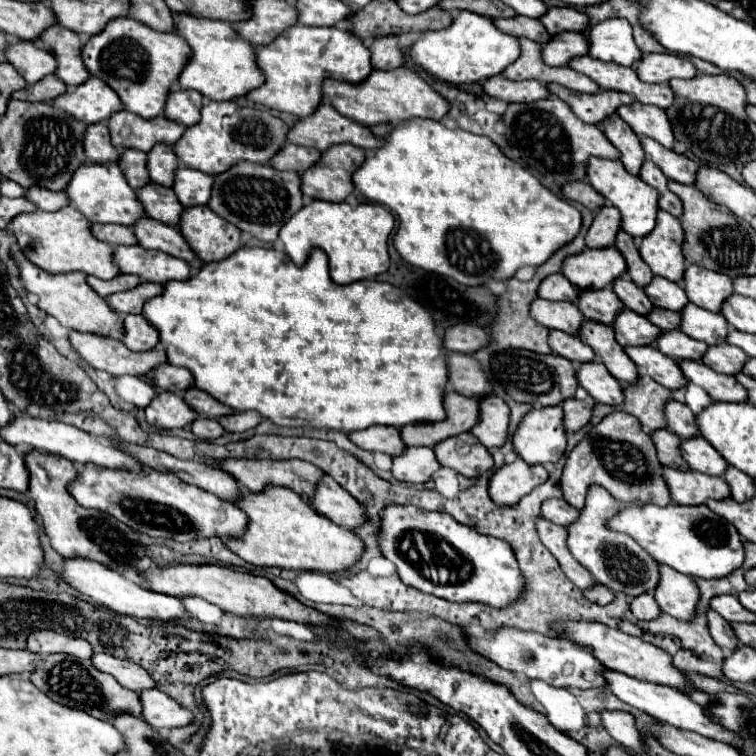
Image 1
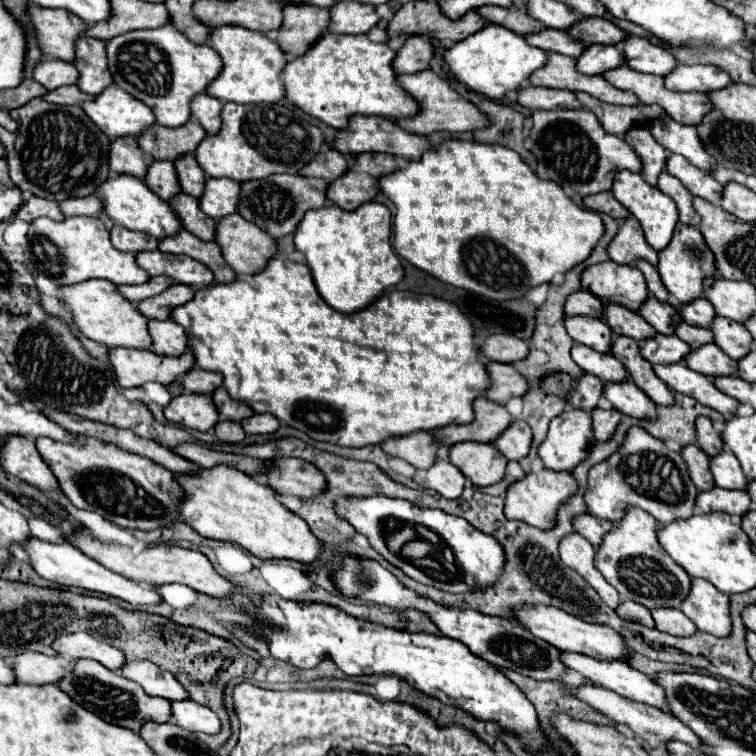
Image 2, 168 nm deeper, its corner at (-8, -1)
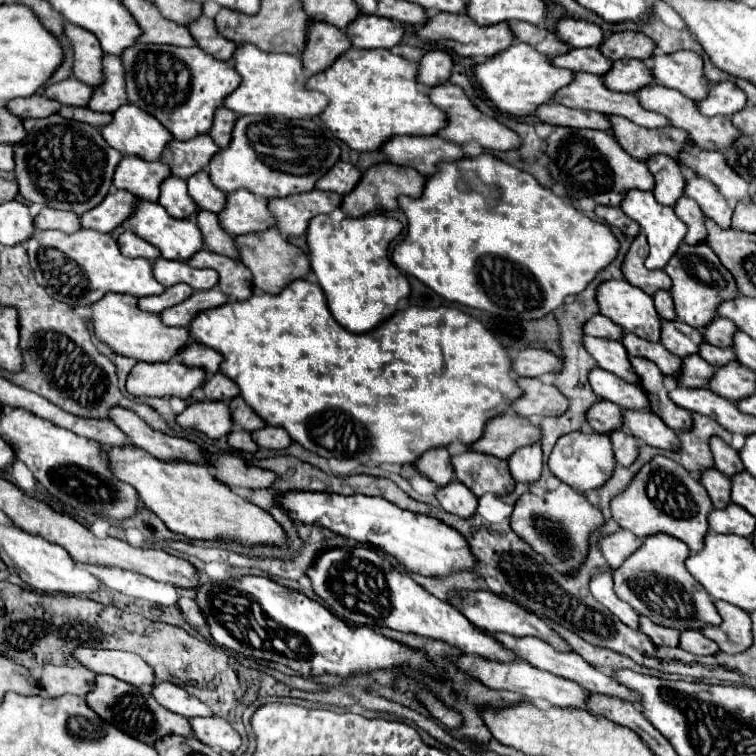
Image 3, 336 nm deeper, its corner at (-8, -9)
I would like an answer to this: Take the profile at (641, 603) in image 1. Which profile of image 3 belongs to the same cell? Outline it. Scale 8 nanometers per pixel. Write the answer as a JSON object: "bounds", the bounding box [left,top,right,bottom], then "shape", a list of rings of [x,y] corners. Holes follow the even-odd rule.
{"bounds":[679,630,719,656],"shape":[[[687,630],[687,632],[681,632],[681,640],[679,640],[679,646],[691,654],[701,654],[701,656],[709,656],[709,654],[717,654],[719,652],[719,646],[705,638],[699,630]]]}

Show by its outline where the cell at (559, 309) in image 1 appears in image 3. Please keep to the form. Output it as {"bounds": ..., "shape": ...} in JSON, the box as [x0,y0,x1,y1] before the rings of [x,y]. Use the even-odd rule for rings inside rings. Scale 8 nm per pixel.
{"bounds":[583,336,639,384],"shape":[[[585,336],[583,344],[585,344],[587,352],[597,360],[599,368],[613,372],[615,376],[623,378],[629,384],[639,384],[639,376],[633,370],[631,362],[629,362],[629,354],[625,354],[625,346],[621,342]]]}

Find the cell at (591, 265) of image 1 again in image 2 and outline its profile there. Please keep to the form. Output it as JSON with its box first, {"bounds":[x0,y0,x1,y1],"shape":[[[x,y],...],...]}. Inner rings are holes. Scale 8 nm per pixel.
{"bounds":[581,260,649,312],"shape":[[[613,260],[585,268],[581,274],[581,286],[601,302],[623,304],[633,312],[649,296],[643,274],[635,266],[623,266]]]}

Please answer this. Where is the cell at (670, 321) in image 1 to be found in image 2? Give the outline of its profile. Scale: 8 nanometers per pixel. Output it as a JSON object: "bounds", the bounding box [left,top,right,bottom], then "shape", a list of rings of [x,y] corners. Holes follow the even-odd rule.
{"bounds":[675,322,713,348],"shape":[[[685,322],[677,324],[675,334],[681,340],[685,340],[691,348],[699,348],[699,346],[703,346],[707,342],[713,342],[713,332],[709,328],[697,328],[697,326],[689,326]]]}

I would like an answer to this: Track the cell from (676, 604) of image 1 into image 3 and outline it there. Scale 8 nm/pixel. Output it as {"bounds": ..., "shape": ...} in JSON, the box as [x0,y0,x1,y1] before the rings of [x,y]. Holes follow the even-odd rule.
{"bounds":[701,602,753,654],"shape":[[[715,602],[717,612],[723,618],[721,626],[707,626],[701,632],[719,644],[719,648],[727,654],[739,654],[751,648],[753,644],[753,630],[751,630],[751,618],[749,612],[727,604],[727,602]]]}

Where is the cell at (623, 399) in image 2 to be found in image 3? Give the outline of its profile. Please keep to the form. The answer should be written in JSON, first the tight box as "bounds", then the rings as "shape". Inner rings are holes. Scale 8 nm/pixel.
{"bounds":[623,410,679,450],"shape":[[[625,410],[623,424],[635,438],[643,440],[645,444],[649,444],[653,448],[669,450],[669,448],[677,448],[677,444],[679,444],[677,434],[671,428],[667,428],[665,422],[653,412]]]}

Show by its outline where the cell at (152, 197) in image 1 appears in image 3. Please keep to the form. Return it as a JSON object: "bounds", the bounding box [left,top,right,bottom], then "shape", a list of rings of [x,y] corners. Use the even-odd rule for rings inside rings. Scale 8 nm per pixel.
{"bounds":[197,210,239,258],"shape":[[[199,210],[197,212],[197,226],[205,238],[205,248],[229,258],[239,258],[239,250],[235,246],[235,238],[229,236],[229,232],[225,232],[221,228],[221,224],[217,224],[217,214],[207,212],[207,210]]]}

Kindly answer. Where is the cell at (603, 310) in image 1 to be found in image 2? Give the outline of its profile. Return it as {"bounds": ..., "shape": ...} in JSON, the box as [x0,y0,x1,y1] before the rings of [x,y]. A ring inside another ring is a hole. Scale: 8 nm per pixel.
{"bounds":[603,304,657,340],"shape":[[[603,304],[603,318],[607,320],[609,328],[615,334],[631,336],[635,340],[645,340],[657,334],[653,326],[649,326],[639,314],[629,312],[625,306],[619,306],[619,304]]]}

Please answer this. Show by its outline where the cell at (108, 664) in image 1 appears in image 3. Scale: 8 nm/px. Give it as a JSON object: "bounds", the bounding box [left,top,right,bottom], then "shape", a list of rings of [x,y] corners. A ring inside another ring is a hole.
{"bounds":[153,682,213,718],"shape":[[[159,682],[153,686],[153,696],[155,700],[165,706],[167,710],[181,714],[185,718],[195,718],[195,716],[213,716],[213,712],[193,694],[187,690],[171,684],[171,682]]]}

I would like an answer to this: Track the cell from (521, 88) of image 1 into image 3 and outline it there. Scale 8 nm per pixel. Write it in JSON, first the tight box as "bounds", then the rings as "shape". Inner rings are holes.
{"bounds":[535,102,613,132],"shape":[[[549,102],[545,106],[539,106],[535,116],[541,122],[547,122],[551,126],[567,126],[567,128],[589,128],[589,130],[603,130],[611,132],[613,124],[607,116],[601,116],[597,112],[585,112],[585,110],[573,110],[565,108],[561,104]]]}

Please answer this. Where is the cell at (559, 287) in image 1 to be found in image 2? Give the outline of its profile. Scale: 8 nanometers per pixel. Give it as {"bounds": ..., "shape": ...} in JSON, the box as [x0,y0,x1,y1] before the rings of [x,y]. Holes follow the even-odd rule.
{"bounds":[565,290,601,318],"shape":[[[587,290],[571,292],[571,296],[567,296],[567,302],[565,302],[565,314],[567,316],[587,314],[587,316],[601,318],[601,300]]]}

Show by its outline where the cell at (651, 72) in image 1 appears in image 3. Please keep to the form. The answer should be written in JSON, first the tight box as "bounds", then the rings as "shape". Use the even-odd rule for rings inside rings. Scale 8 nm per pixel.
{"bounds":[699,80,747,116],"shape":[[[731,80],[721,82],[721,84],[711,84],[709,96],[699,102],[699,108],[705,116],[733,116],[741,108],[747,106],[747,96],[737,88]]]}

